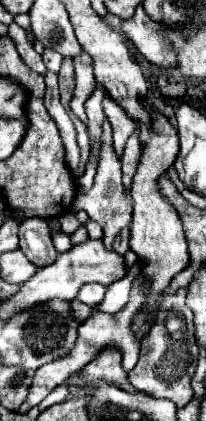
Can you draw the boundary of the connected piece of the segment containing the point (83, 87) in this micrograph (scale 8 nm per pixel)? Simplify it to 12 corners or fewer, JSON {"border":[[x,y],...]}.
{"border":[[84,51],[74,59],[76,87],[72,113],[84,113],[84,101],[96,87],[92,61]]}

